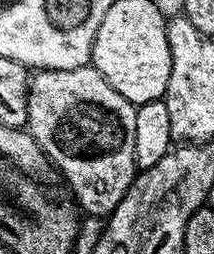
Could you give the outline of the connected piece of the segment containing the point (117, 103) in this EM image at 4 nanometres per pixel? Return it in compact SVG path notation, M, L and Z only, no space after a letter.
M89 63L74 67L70 71L42 69L31 74L28 82L28 124L32 138L42 147L42 151L53 166L60 168L62 176L72 188L71 196L75 204L85 214L92 217L107 218L122 203L130 183L138 172L134 159L134 119L137 106L131 103Z

